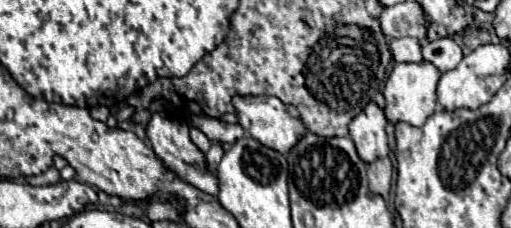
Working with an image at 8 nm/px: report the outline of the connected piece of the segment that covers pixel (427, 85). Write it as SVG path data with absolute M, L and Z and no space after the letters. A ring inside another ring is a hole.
M420 61L420 63L398 63L394 67L394 71L390 73L388 81L386 81L386 89L384 89L384 97L386 97L386 117L392 123L398 121L406 121L414 127L420 127L436 109L438 109L438 99L436 99L436 85L438 79L442 77L442 73L430 65L428 61Z

